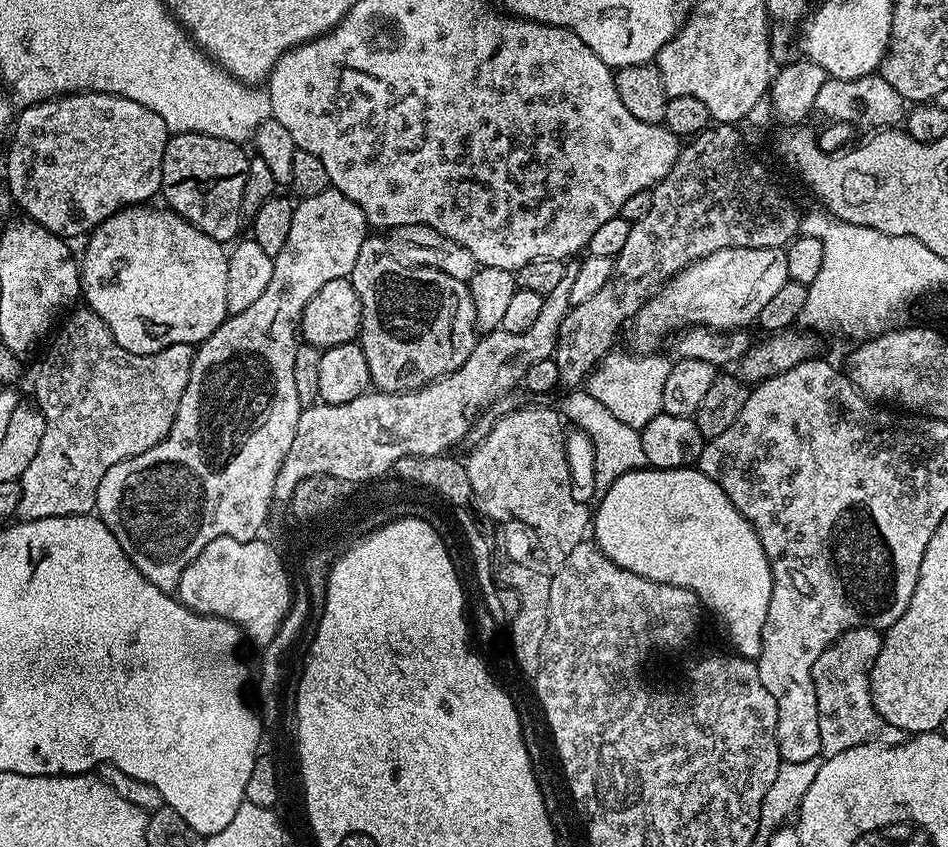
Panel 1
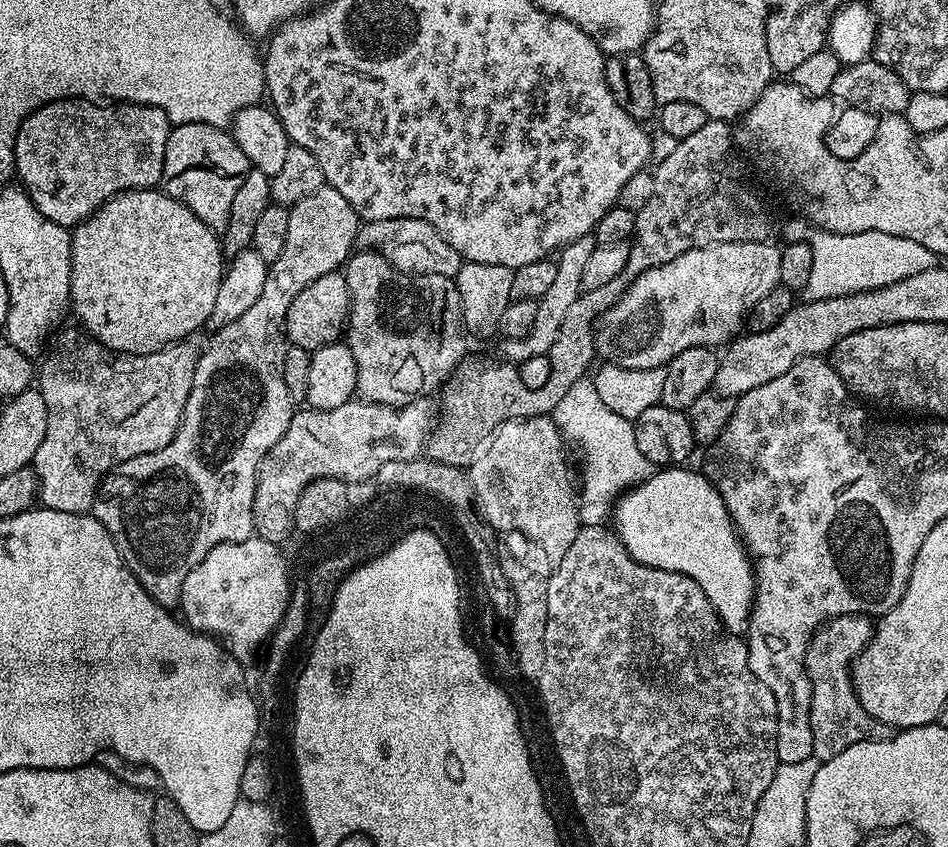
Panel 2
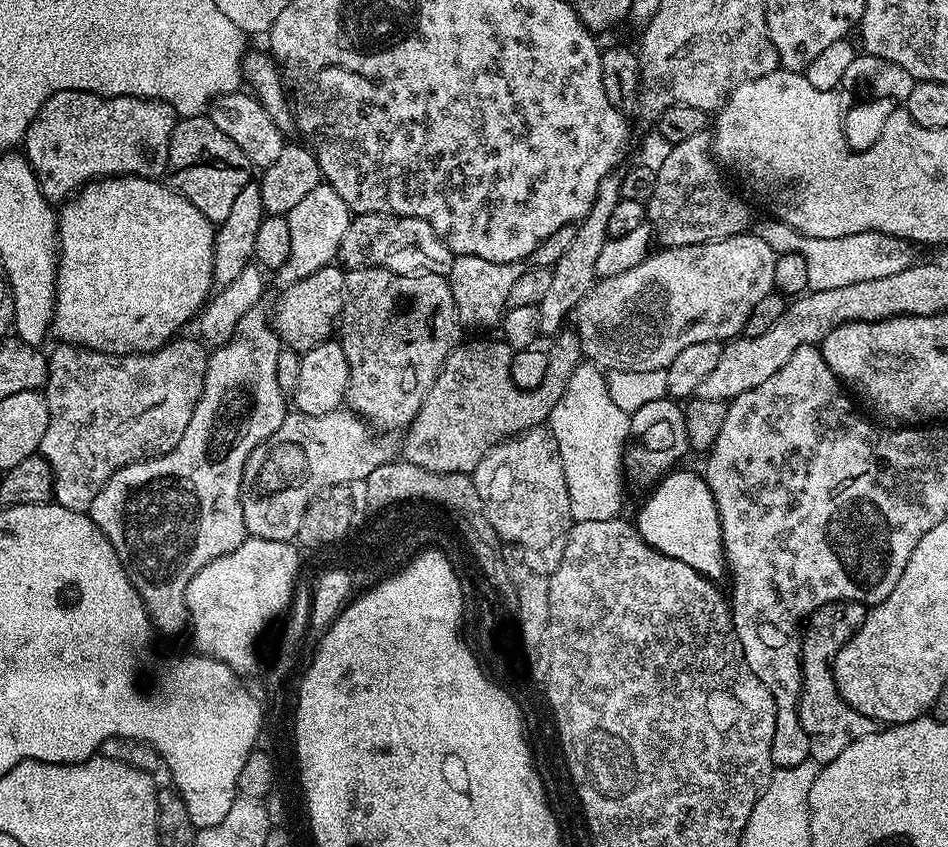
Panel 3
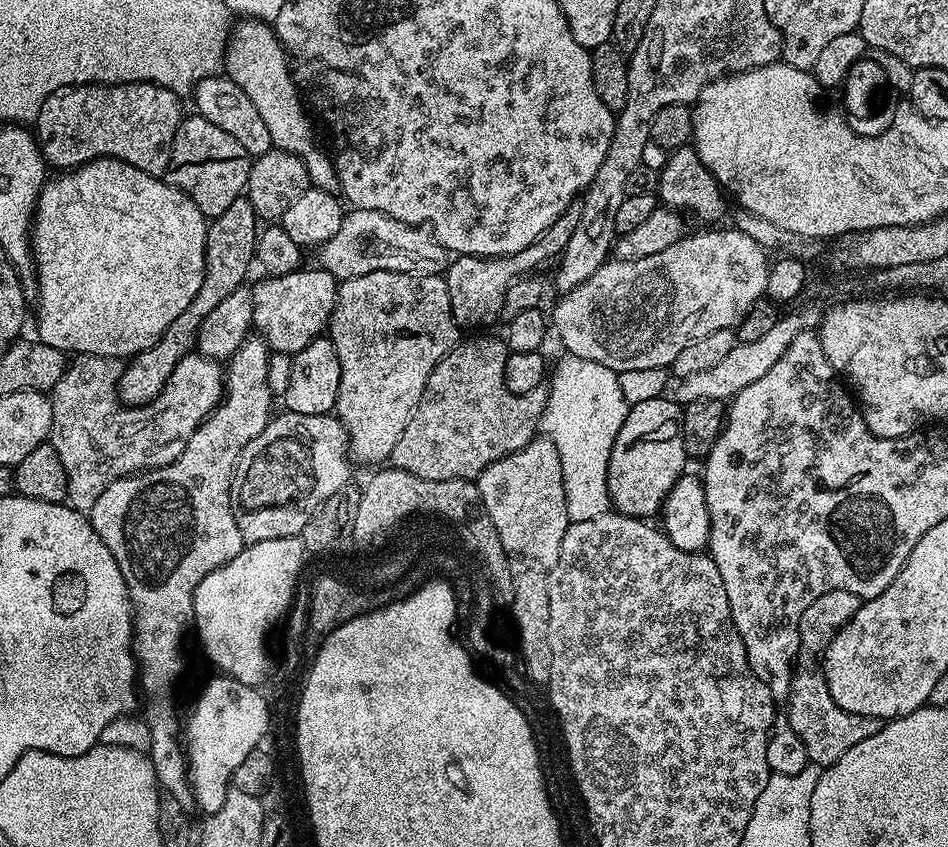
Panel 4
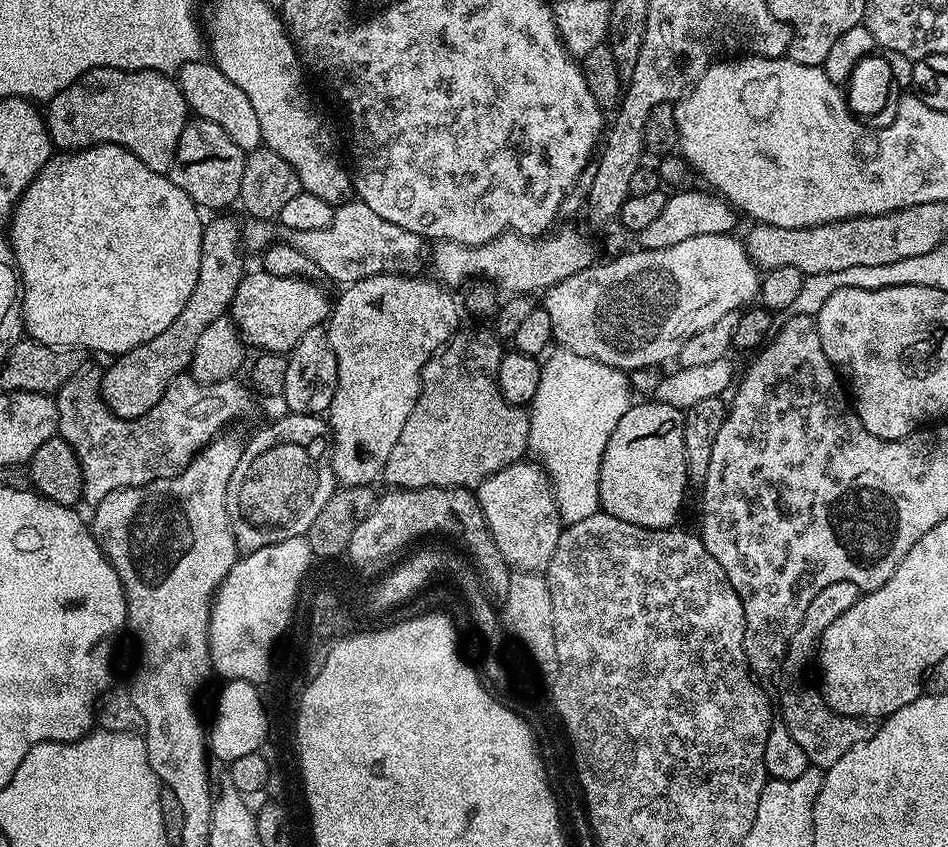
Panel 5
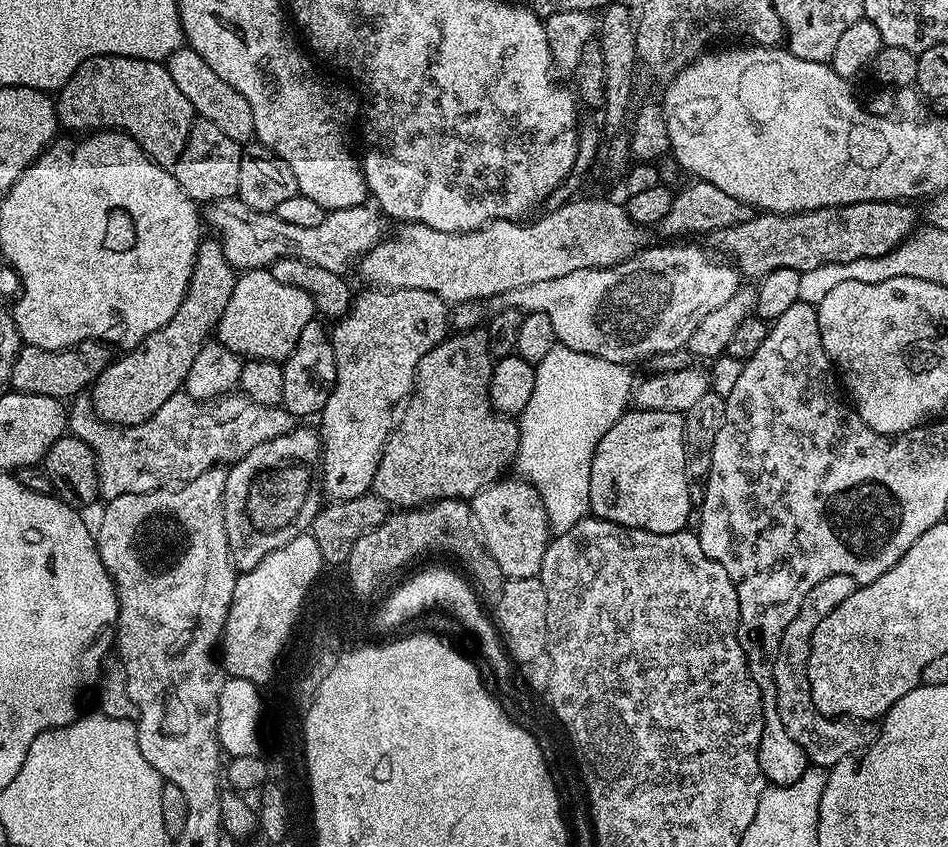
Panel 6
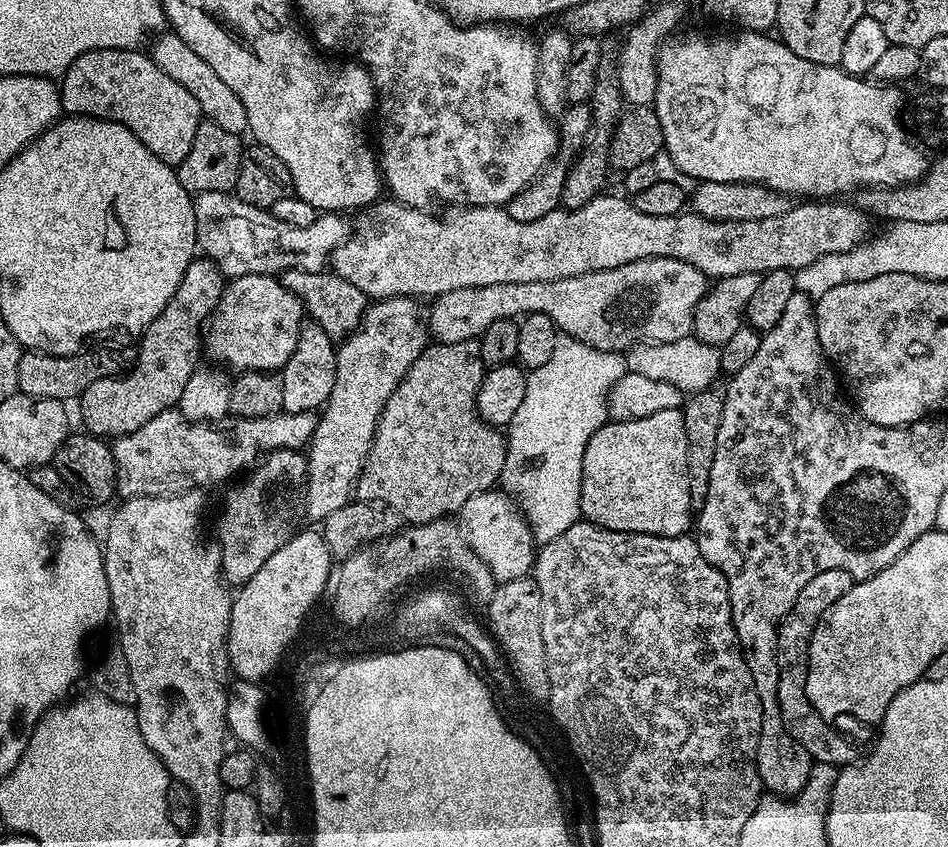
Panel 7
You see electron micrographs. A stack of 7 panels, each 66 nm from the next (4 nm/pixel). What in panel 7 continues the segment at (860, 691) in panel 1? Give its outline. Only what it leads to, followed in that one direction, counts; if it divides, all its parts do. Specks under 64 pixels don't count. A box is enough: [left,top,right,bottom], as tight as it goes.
[776,570,858,766]

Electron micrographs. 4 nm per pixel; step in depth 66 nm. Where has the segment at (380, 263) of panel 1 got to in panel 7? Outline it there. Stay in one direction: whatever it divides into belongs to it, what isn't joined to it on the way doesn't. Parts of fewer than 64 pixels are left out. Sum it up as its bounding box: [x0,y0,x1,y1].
[302,296,429,522]

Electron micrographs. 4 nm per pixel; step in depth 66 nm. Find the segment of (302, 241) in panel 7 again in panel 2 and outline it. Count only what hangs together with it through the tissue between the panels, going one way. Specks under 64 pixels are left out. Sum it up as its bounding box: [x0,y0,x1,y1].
[356,218,462,278]

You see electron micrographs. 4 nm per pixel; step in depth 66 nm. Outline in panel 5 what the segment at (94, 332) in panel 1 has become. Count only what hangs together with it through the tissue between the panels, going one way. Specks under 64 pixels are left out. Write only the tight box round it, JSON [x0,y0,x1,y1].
[55,367,249,506]

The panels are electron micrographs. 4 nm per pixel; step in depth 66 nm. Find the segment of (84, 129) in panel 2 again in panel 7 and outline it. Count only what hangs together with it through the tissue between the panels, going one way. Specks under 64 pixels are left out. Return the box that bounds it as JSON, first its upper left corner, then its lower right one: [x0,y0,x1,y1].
[59,48,202,166]

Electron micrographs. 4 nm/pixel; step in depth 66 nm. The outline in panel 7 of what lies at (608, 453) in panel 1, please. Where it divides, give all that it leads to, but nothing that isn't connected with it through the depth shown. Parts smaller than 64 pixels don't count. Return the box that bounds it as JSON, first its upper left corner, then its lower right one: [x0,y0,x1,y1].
[500,335,628,545]

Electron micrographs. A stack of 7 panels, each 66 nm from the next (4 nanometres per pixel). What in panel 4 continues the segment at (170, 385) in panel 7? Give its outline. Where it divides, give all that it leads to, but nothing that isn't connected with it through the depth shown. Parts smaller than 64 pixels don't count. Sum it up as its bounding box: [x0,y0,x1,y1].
[116,195,258,408]

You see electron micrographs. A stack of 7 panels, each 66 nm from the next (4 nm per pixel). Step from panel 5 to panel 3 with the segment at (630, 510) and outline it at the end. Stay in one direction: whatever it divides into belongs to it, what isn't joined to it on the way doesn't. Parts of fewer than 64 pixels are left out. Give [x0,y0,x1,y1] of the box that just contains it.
[624,398,688,481]

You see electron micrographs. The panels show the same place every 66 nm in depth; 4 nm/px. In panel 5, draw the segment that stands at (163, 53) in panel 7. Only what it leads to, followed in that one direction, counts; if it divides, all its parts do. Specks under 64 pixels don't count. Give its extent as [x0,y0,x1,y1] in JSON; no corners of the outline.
[178,58,262,153]

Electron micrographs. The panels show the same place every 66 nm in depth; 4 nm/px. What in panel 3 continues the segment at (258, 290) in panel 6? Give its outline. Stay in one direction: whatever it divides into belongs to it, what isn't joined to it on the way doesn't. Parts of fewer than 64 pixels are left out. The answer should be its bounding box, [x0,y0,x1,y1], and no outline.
[270,266,345,354]

